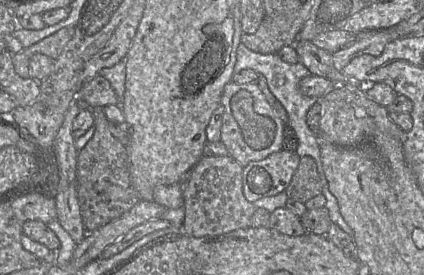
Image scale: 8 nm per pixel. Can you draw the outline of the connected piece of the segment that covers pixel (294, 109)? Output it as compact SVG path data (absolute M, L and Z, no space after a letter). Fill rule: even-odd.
M240 43L236 51L236 62L233 68L233 73L237 74L244 69L251 69L266 79L271 93L285 108L288 116L288 124L297 136L297 155L300 158L304 156L313 158L317 166L317 172L319 174L323 189L323 185L328 184L324 176L320 159L320 140L317 133L313 132L306 122L307 113L310 107L317 102L318 99L304 96L299 91L299 82L301 79L312 75L311 72L300 61L295 64L290 64L283 61L277 53L260 54L248 49L243 43Z

